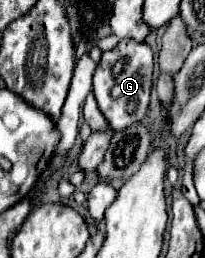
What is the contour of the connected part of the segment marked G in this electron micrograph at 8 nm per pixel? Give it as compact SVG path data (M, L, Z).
M122 39L114 49L102 53L102 59L94 71L92 91L112 131L122 131L146 117L152 89L152 67L154 55L150 45L136 43L134 39Z

